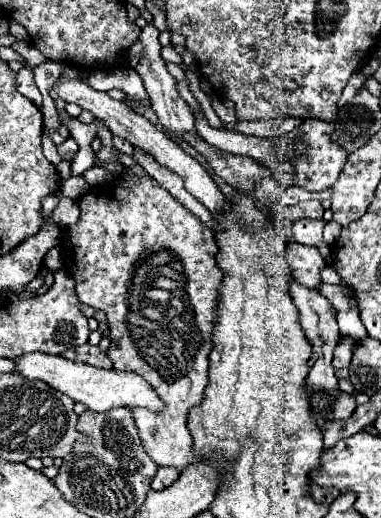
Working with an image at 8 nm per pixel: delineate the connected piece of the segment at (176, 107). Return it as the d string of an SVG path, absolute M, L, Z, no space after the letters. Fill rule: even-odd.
M147 24L143 30L141 30L141 36L139 40L143 42L145 50L141 54L141 60L139 60L139 66L135 68L139 72L139 76L143 78L143 84L147 88L147 94L151 98L151 108L155 110L155 114L159 116L159 124L171 134L171 138L177 142L177 144L183 144L183 134L185 132L195 132L195 118L187 106L187 102L179 96L177 88L175 88L175 78L169 74L167 66L165 66L165 60L161 58L161 44L157 40L159 36L159 30L153 26L153 24Z

